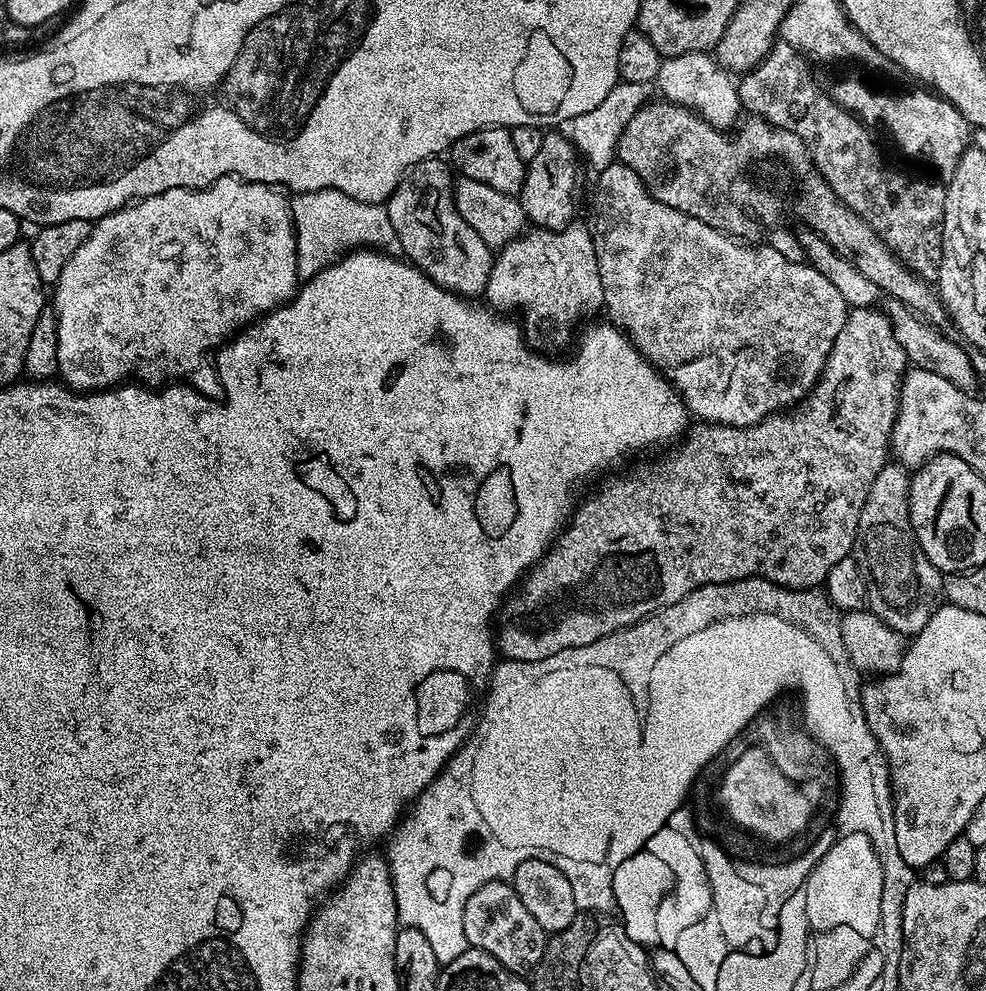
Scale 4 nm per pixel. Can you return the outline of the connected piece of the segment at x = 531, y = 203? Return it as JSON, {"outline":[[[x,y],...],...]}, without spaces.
{"outline":[[[560,130],[544,132],[542,146],[538,155],[526,162],[524,181],[518,199],[525,212],[527,223],[532,228],[545,228],[546,230],[562,230],[573,223],[576,212],[576,175],[580,168],[576,165],[578,151],[576,145]]]}

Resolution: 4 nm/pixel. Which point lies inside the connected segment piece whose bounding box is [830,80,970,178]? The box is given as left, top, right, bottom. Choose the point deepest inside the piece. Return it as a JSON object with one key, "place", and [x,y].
{"place":[925,126]}

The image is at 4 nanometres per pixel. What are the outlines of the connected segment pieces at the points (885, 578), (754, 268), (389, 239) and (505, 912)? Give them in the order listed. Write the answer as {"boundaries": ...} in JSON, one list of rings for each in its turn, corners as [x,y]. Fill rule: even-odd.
{"boundaries":[[[[889,462],[882,470],[878,470],[878,478],[874,478],[874,486],[870,486],[870,494],[866,498],[866,506],[862,506],[862,514],[856,531],[854,555],[862,570],[862,578],[866,582],[868,602],[867,611],[872,612],[892,632],[905,638],[915,638],[930,622],[944,596],[944,576],[926,558],[922,546],[912,529],[908,495],[912,477],[909,469],[899,462]]],[[[613,162],[607,169],[599,173],[595,177],[596,189],[592,192],[592,224],[590,223],[592,241],[596,247],[596,257],[598,258],[598,270],[600,271],[600,277],[602,278],[602,286],[604,287],[604,306],[603,311],[608,312],[607,319],[611,323],[615,324],[625,336],[631,340],[633,346],[635,346],[640,353],[653,364],[654,367],[660,372],[663,372],[668,377],[673,388],[680,393],[680,396],[684,400],[684,403],[688,406],[688,411],[693,417],[699,418],[701,421],[709,422],[712,424],[724,424],[727,428],[755,428],[756,425],[761,424],[767,416],[779,413],[781,410],[791,409],[793,406],[799,405],[801,401],[805,399],[811,393],[812,389],[815,388],[817,380],[820,375],[824,372],[824,367],[828,361],[828,355],[830,350],[834,346],[834,342],[838,338],[838,332],[842,330],[842,326],[846,322],[850,311],[850,305],[847,304],[842,298],[842,294],[838,292],[837,287],[830,282],[830,279],[826,278],[825,275],[820,274],[818,270],[811,267],[807,262],[800,262],[795,264],[792,260],[787,260],[782,253],[776,248],[747,248],[747,243],[741,242],[739,239],[733,238],[728,235],[727,232],[720,232],[714,226],[710,226],[706,222],[702,222],[698,218],[693,216],[687,216],[682,214],[682,210],[674,210],[670,206],[666,206],[662,202],[658,202],[655,198],[648,193],[648,188],[638,178],[638,174],[634,174],[634,170],[630,170],[630,166],[621,164],[619,162]]],[[[337,188],[301,192],[291,197],[292,225],[296,227],[296,275],[307,278],[328,268],[345,253],[384,250],[396,239],[384,204],[367,204],[350,198]]],[[[491,880],[486,886],[478,886],[478,890],[470,894],[470,902],[466,902],[462,926],[471,947],[494,954],[494,958],[511,972],[531,973],[544,957],[546,934],[530,915],[530,910],[526,910],[522,898],[518,898],[509,881]]]]}

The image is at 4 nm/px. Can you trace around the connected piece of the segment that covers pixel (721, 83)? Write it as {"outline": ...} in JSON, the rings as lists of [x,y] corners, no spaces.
{"outline":[[[688,51],[686,54],[665,57],[661,61],[656,86],[665,99],[699,113],[720,131],[727,131],[734,126],[732,124],[740,112],[740,96],[731,79],[733,77],[728,70],[721,67],[713,55]]]}

